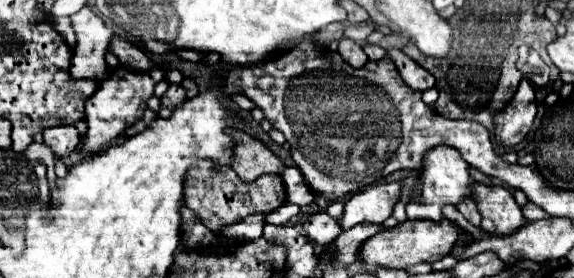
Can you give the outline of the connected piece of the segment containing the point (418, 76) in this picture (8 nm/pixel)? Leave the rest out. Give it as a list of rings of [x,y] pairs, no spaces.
[[[390,48],[388,50],[388,56],[394,60],[402,80],[406,82],[408,88],[412,90],[418,90],[418,92],[424,92],[428,88],[434,86],[434,76],[430,72],[426,72],[424,68],[420,68],[412,58],[408,58],[402,50],[396,50],[396,48]]]

